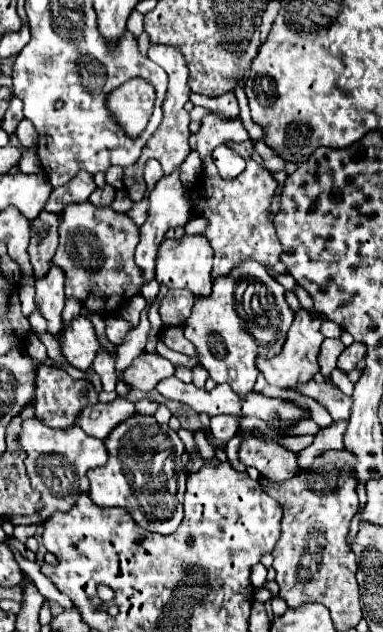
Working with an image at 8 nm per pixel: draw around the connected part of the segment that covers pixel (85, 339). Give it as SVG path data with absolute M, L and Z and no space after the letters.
M77 316L63 330L63 336L61 336L63 356L71 366L87 372L97 356L97 350L99 350L99 340L95 336L93 324L87 318Z

